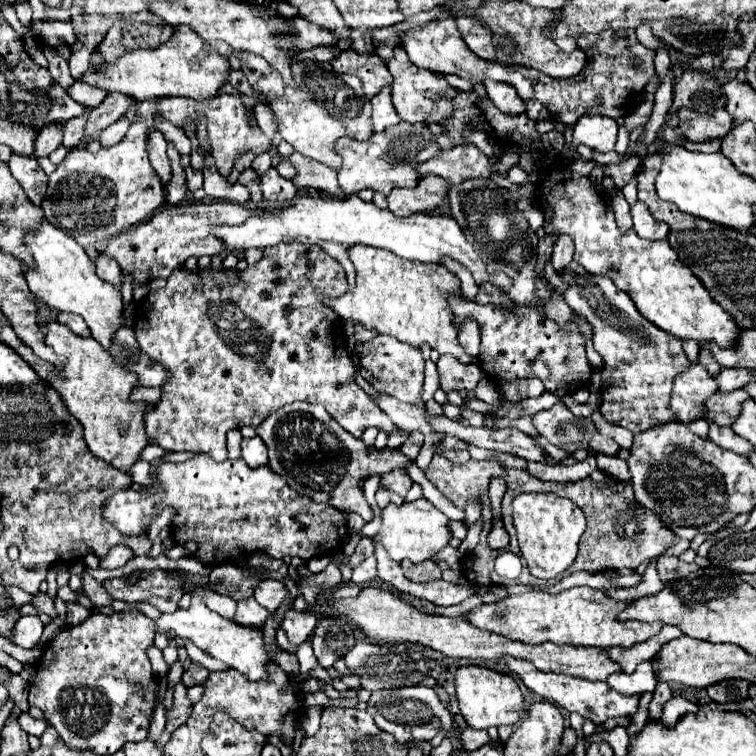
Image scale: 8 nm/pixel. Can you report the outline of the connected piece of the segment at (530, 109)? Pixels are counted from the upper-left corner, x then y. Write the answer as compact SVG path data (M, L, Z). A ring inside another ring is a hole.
M527 103L527 117L533 121L549 119L549 111L541 103Z

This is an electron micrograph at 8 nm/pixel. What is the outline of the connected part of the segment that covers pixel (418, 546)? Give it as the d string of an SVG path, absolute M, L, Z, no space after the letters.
M427 499L403 503L401 507L391 503L385 509L381 509L381 529L373 537L373 541L381 543L385 547L385 551L389 553L389 557L397 563L401 563L403 559L411 559L411 561L419 563L419 561L431 559L435 551L439 551L441 547L447 545L447 541L451 539L447 523L449 523L449 519L441 511L437 511L433 507L433 503L429 503Z

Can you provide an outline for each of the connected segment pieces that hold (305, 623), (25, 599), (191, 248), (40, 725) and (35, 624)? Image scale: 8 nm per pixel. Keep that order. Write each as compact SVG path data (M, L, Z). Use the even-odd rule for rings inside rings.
M289 609L281 621L281 629L295 645L301 645L313 633L315 625L317 625L317 617L313 613L299 613L295 609Z
M5 585L5 589L7 589L7 593L13 593L13 601L15 601L15 605L17 607L21 607L23 603L31 603L31 599L33 599L33 595L31 593L25 593L23 589L19 589L19 587L7 587Z
M193 201L187 205L169 205L137 227L131 227L129 231L113 237L107 243L103 255L115 259L123 275L131 277L133 289L137 289L147 285L151 279L165 279L173 269L183 267L189 257L199 259L201 255L211 257L215 253L227 251L227 247L223 247L223 243L219 243L219 239L215 239L215 235L211 235L207 227L211 227L211 223L243 223L243 219L251 215L251 211L257 211L257 207L243 207L231 201Z
M23 713L19 717L19 725L21 725L21 729L25 733L35 735L35 737L41 737L43 731L45 731L45 727L47 727L47 721L45 719L33 719L29 713Z
M23 615L15 623L13 643L17 643L19 647L35 647L41 633L43 633L43 623L41 623L39 615Z

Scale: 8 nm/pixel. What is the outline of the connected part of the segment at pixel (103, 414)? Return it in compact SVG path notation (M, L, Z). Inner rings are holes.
M47 319L45 323L49 329L45 335L45 345L51 345L57 353L67 357L67 363L57 365L57 373L49 375L49 385L59 391L69 413L83 425L83 437L89 451L109 465L127 471L147 445L147 435L143 431L143 411L149 405L129 401L129 393L135 387L135 375L123 371L123 367L119 367L95 339L83 339L59 325L55 319ZM123 423L129 427L125 437L119 435Z

